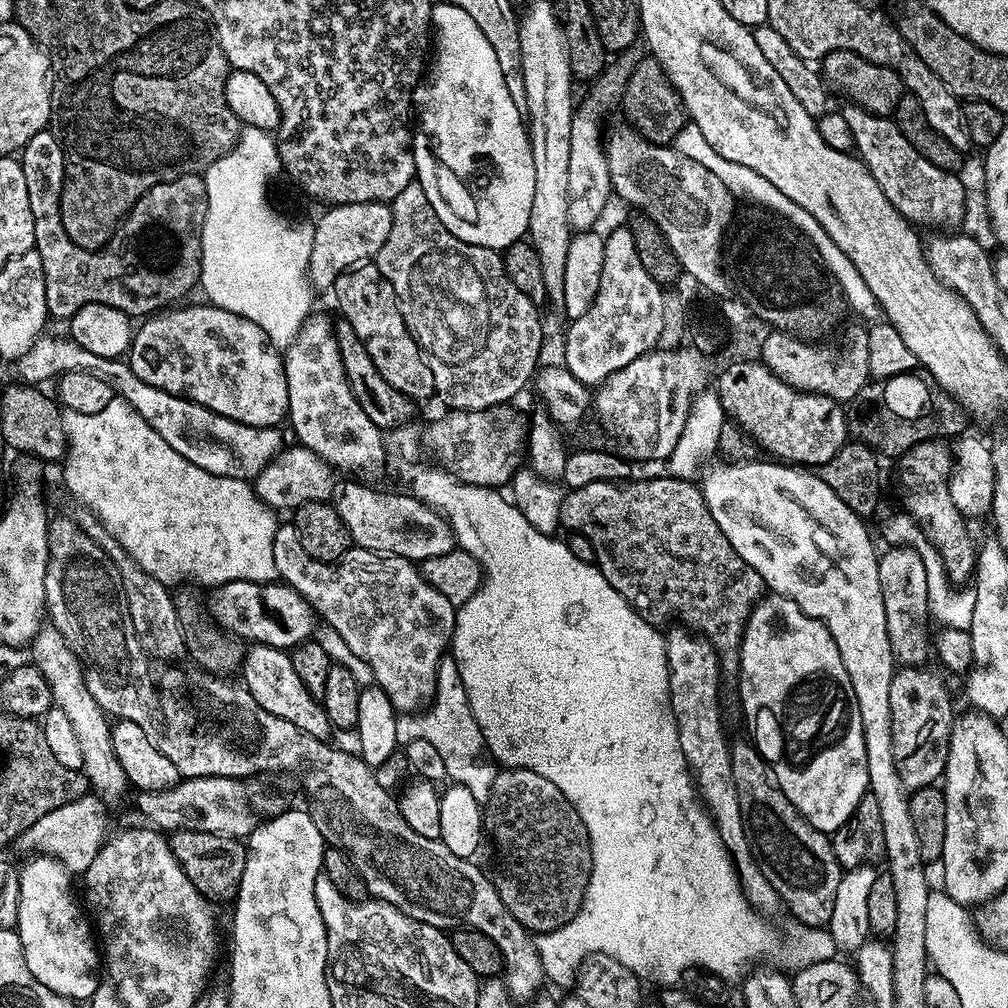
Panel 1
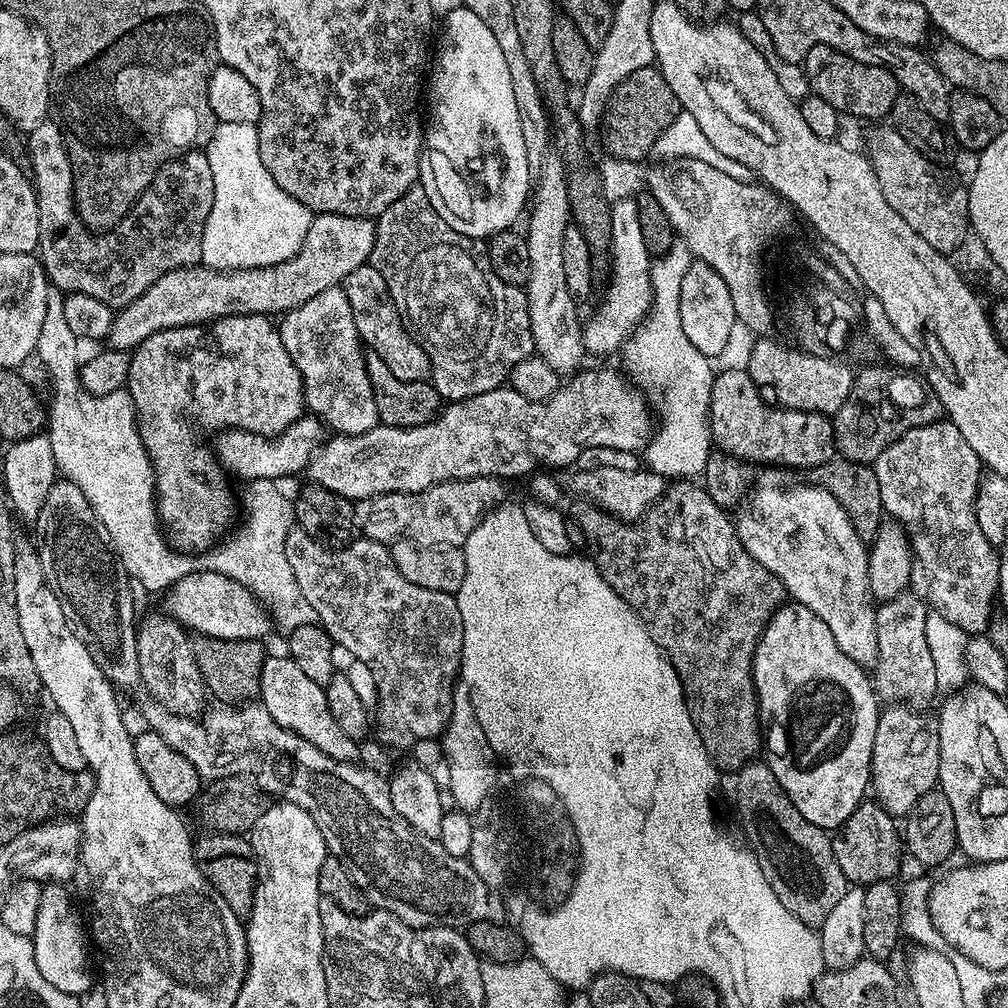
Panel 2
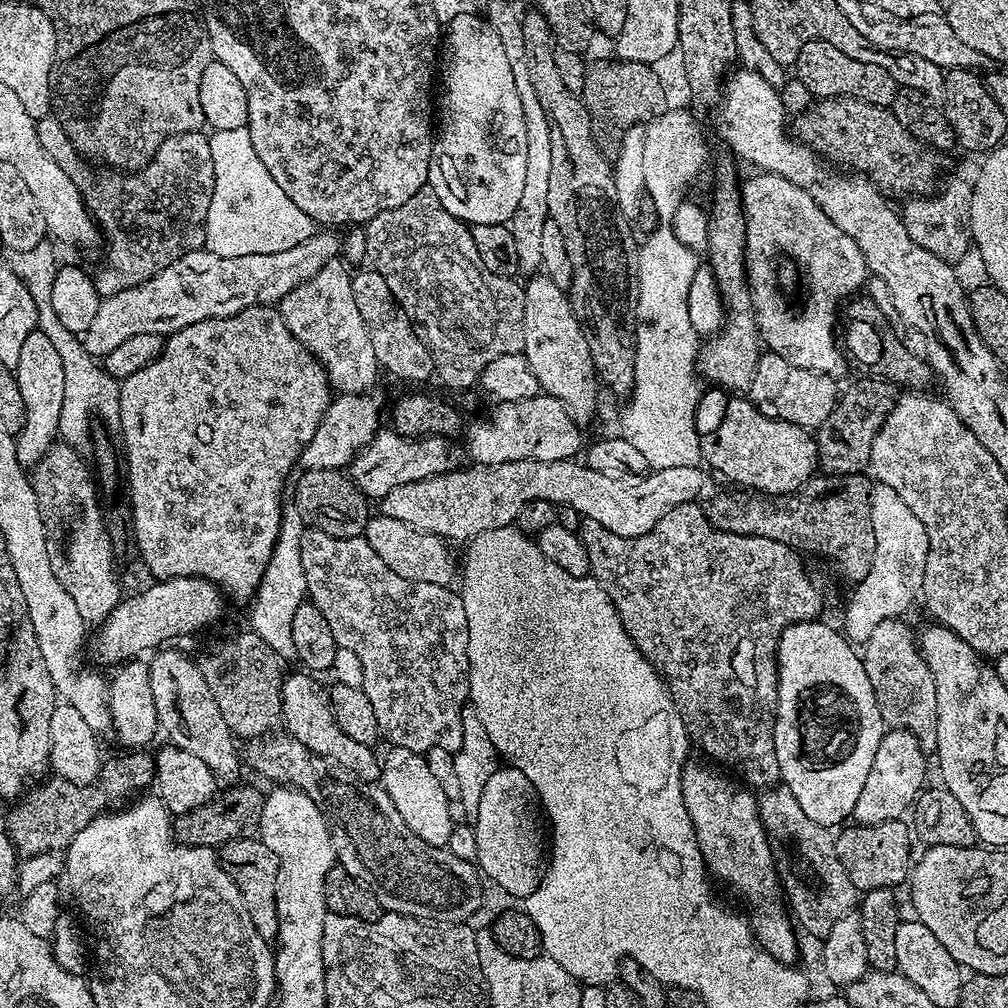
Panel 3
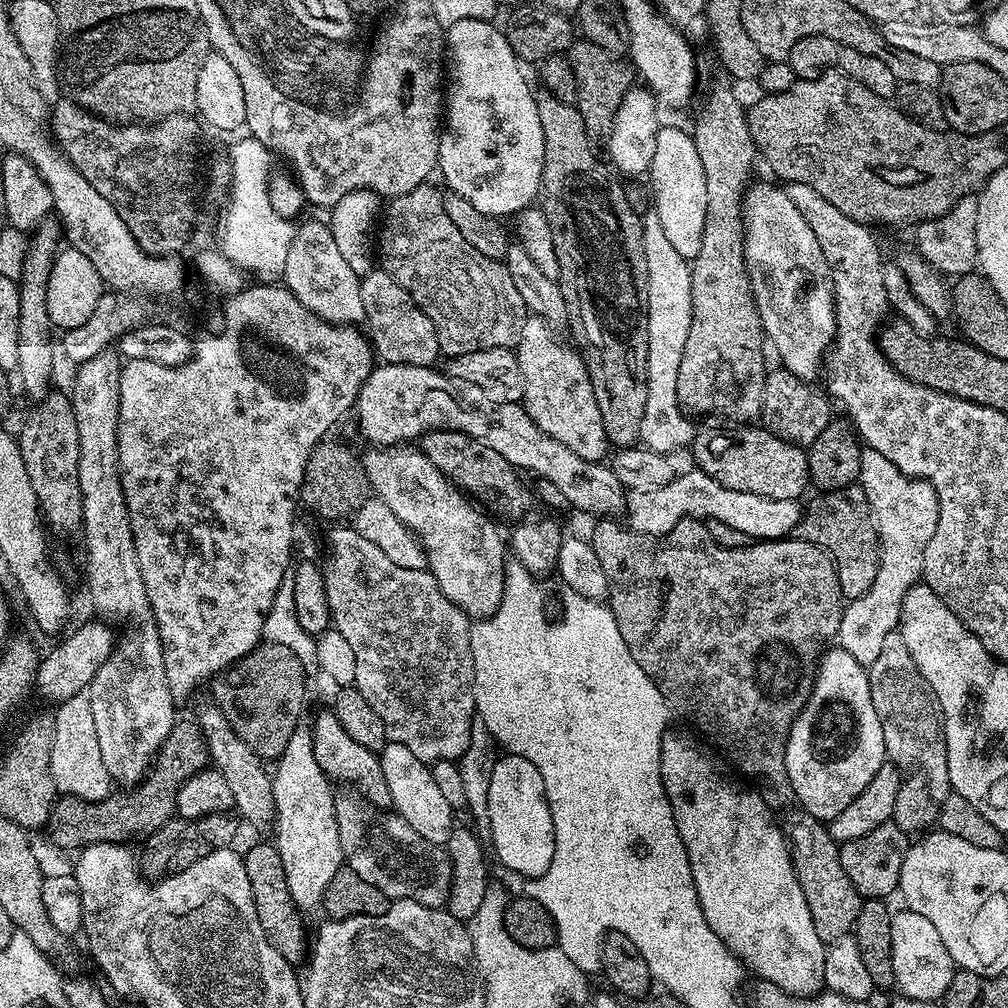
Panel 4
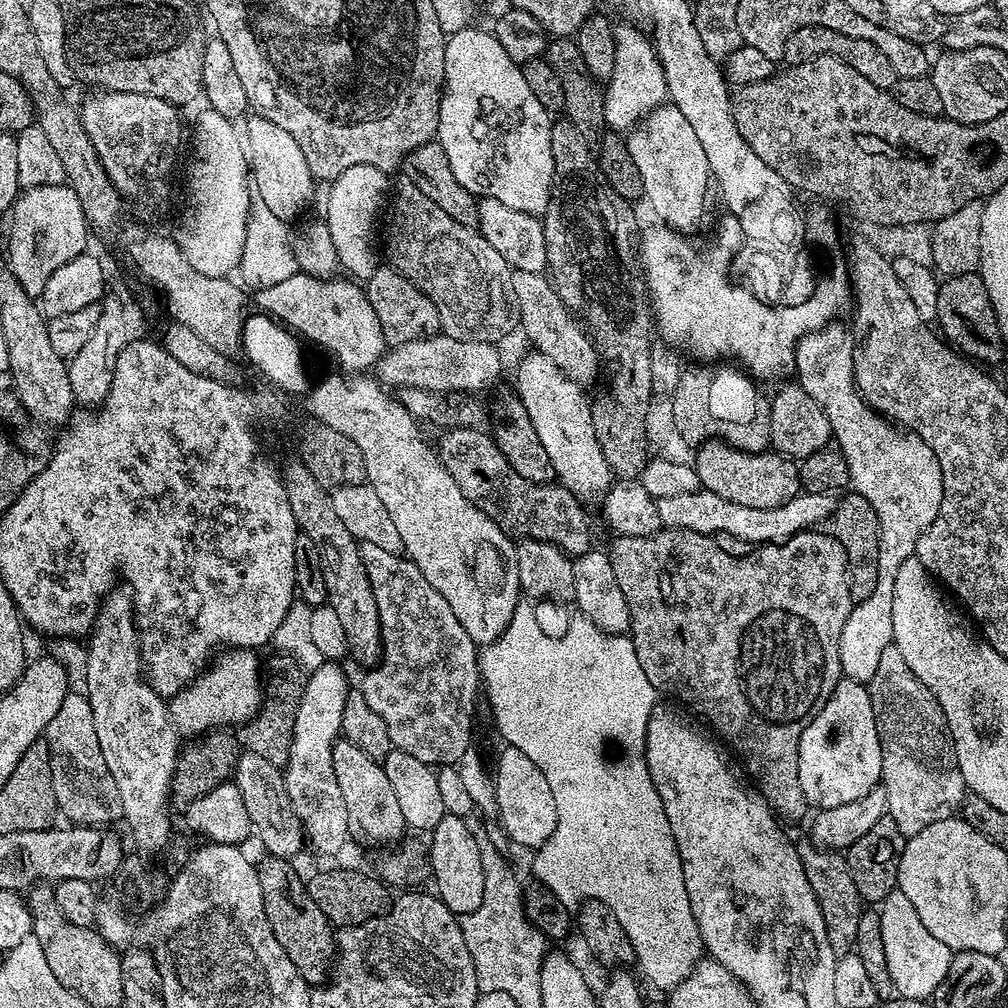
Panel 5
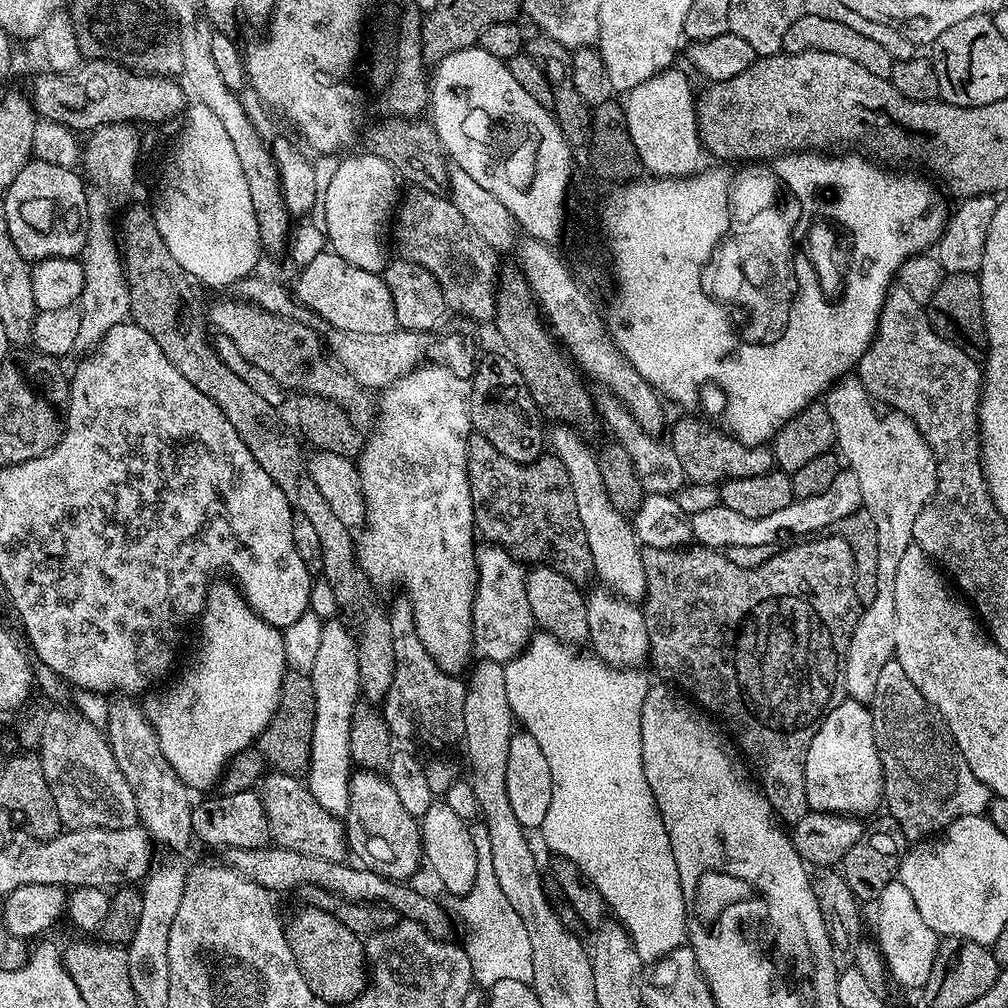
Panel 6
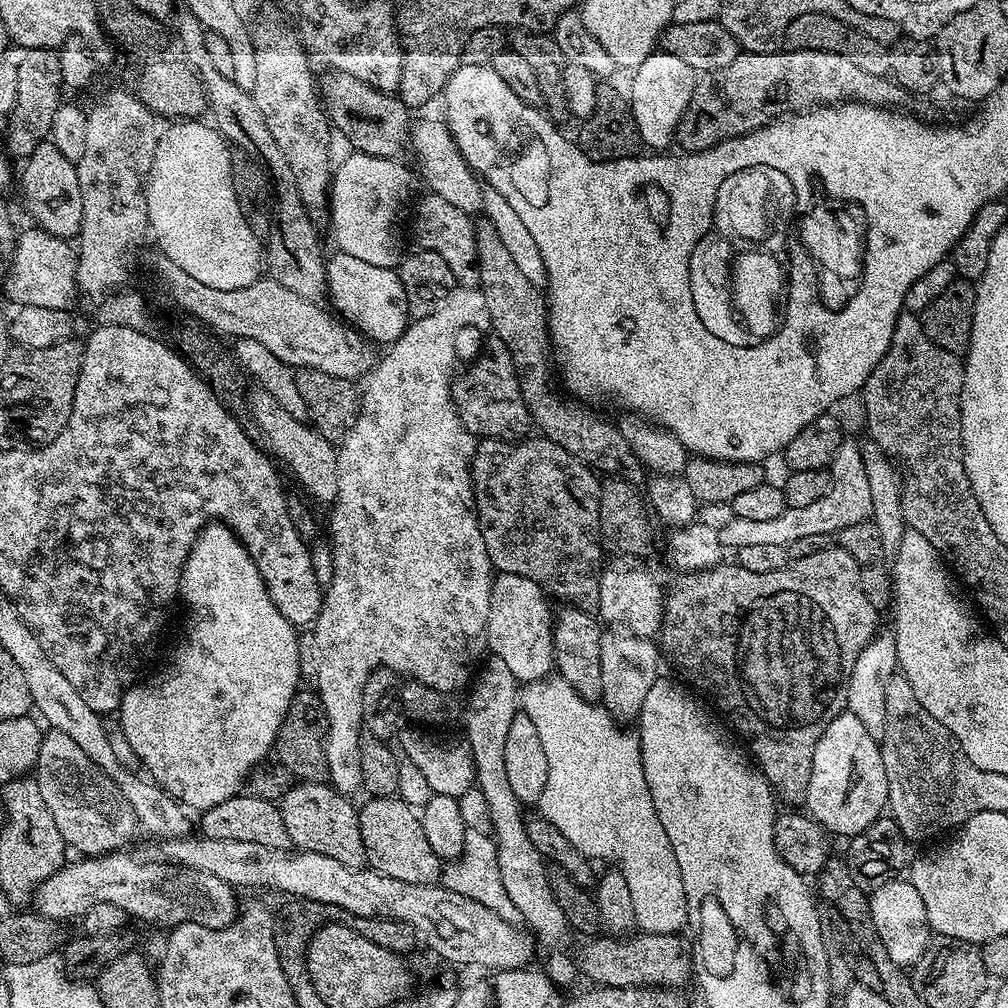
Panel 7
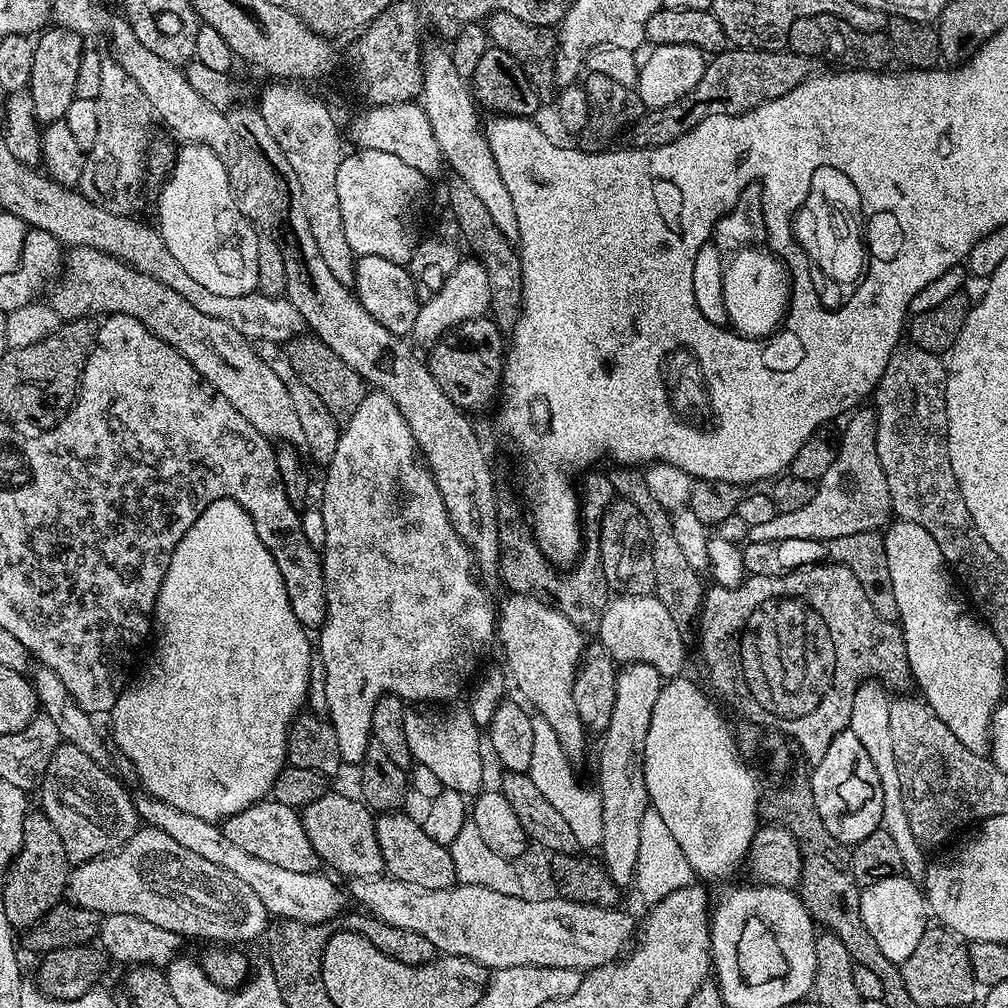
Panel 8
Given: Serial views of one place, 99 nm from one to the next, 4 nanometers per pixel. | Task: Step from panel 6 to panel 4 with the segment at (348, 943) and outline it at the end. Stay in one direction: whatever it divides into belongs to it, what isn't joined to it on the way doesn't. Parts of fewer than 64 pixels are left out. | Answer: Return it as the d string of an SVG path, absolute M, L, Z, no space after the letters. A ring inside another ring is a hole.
M275 843L256 844L249 852L243 853L244 865L246 866L246 878L250 878L250 890L254 898L254 906L258 910L258 922L262 922L262 930L266 938L286 958L288 963L296 966L299 960L303 961L306 956L306 944L300 937L301 909L296 907L292 895L288 893L286 886L286 874L282 866L282 854L278 854Z

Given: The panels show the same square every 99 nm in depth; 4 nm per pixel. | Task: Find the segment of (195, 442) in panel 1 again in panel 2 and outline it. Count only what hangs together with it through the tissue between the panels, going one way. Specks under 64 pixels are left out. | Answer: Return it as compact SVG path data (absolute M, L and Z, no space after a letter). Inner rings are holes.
M305 414L299 420L276 436L259 436L241 428L230 428L219 433L214 447L214 455L229 473L241 476L244 482L254 480L283 481L283 476L292 476L295 472L303 473L313 456L325 443L326 428L321 421L311 414Z

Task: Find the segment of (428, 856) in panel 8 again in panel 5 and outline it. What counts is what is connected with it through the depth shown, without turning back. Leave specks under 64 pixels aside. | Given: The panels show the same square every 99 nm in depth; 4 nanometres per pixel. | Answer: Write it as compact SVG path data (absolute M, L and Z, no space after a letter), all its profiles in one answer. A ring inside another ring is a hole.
M343 738L337 739L332 748L332 757L334 778L338 778L338 786L342 789L342 802L346 802L349 837L364 846L392 844L395 840L402 839L404 832L406 833L406 825L394 790L386 779L383 763L370 758L370 754L358 750L354 742Z

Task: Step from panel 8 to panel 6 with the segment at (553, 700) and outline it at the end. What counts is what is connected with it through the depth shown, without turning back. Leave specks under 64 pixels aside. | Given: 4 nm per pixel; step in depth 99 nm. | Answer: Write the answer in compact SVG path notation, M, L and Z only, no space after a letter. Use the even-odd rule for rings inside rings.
M484 546L476 553L476 597L472 603L472 642L475 651L485 660L497 660L502 665L524 651L534 635L530 602L526 598L526 568L505 548Z

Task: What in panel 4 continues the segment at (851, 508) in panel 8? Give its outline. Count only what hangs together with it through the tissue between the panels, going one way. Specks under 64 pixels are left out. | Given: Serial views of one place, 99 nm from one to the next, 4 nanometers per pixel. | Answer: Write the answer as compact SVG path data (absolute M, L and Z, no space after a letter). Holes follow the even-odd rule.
M699 470L692 472L681 471L673 480L666 482L666 486L661 486L659 490L649 492L634 492L627 497L626 513L628 512L627 527L633 532L640 533L641 536L665 536L679 520L691 518L713 522L717 520L720 524L725 524L728 528L733 528L736 532L741 532L744 538L751 538L753 541L761 540L783 540L802 524L802 504L800 500L790 498L762 498L762 494L746 494L742 490L730 490L722 486L722 482L714 482L710 474Z

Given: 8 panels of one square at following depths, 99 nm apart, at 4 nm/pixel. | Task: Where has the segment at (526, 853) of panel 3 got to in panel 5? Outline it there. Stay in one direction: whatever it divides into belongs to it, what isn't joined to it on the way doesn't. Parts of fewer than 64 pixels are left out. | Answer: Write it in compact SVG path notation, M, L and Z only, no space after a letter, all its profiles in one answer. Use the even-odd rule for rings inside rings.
M504 746L496 760L494 783L500 826L504 828L511 843L539 850L550 838L550 834L554 834L554 826L558 822L554 794L550 790L544 769L539 764L530 762L522 748Z

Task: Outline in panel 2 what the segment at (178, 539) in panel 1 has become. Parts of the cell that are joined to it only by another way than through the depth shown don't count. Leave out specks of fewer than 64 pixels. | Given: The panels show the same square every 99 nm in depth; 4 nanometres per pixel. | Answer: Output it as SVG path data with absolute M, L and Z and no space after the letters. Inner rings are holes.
M55 290L48 294L48 313L44 319L42 330L38 333L38 346L35 355L40 356L44 368L48 371L48 380L52 383L52 406L46 410L46 435L54 450L54 462L59 475L65 480L73 480L86 496L86 502L94 510L94 514L102 522L108 535L108 541L120 565L124 567L129 581L141 584L148 592L167 593L169 588L176 585L191 572L217 572L226 574L226 578L234 578L234 582L242 582L246 590L250 590L260 599L260 603L268 609L275 627L281 628L284 634L291 633L293 628L305 617L304 612L309 609L302 590L298 586L298 578L294 578L294 570L286 559L286 534L296 524L296 509L293 501L288 500L286 493L280 489L281 485L275 480L254 480L247 485L242 496L242 519L238 527L231 534L225 535L211 550L195 556L186 552L177 552L168 543L162 531L160 515L156 513L156 471L152 468L152 459L148 456L146 446L140 437L140 425L136 418L136 407L127 387L114 390L110 394L92 396L84 391L80 384L80 356L81 341L69 329L63 313L65 293Z

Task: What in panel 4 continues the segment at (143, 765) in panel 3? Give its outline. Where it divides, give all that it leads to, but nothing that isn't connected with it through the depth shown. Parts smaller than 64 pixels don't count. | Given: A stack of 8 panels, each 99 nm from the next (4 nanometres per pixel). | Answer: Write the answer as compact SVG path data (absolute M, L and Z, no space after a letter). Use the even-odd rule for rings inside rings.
M177 722L170 730L166 742L156 752L152 767L139 784L127 790L116 790L104 800L83 800L61 795L52 808L52 817L47 822L47 831L52 831L52 840L60 848L83 850L90 844L122 844L132 842L135 836L147 838L176 816L178 790L194 774L209 767L208 741L200 731L199 723Z

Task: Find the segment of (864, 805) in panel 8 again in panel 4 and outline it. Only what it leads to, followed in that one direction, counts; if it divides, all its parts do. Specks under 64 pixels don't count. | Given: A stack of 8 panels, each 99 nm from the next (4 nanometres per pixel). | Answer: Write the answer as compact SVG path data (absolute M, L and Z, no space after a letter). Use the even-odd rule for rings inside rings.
M832 647L819 657L814 683L786 742L786 774L790 774L796 804L821 822L838 818L886 762L882 722L870 698L868 669L854 662L844 648Z

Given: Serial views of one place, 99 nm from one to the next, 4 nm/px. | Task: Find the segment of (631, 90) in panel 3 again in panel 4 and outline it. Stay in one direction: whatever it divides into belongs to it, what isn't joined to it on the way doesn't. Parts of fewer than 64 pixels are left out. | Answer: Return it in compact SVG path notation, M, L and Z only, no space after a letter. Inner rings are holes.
M583 38L573 39L566 55L574 70L574 78L578 82L578 98L575 105L582 114L582 122L586 122L586 134L593 142L599 140L606 142L610 138L618 106L624 95L628 93L628 89L633 87L633 65L627 59L607 52L602 46L594 46L594 42Z

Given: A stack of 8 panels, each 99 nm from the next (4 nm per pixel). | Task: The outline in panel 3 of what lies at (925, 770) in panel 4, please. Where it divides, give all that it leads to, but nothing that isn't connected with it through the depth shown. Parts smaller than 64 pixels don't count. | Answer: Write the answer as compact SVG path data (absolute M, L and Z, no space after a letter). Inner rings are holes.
M907 619L887 620L877 626L868 640L862 644L862 659L866 666L866 678L874 690L880 717L889 729L901 728L921 738L936 734L938 694L934 686L934 674L926 666L924 653L920 651L917 633L907 624Z

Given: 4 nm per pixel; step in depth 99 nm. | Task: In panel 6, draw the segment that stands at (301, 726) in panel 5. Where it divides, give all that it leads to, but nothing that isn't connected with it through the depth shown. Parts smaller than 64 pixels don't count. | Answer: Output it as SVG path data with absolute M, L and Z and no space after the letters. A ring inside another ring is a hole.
M333 618L324 624L322 643L318 646L318 654L314 658L314 666L310 673L316 713L306 783L308 792L316 799L318 806L322 806L322 810L326 810L332 816L344 818L348 815L350 782L354 771L350 754L350 718L362 693L358 678L356 637L347 623L339 624L338 621L339 619Z

